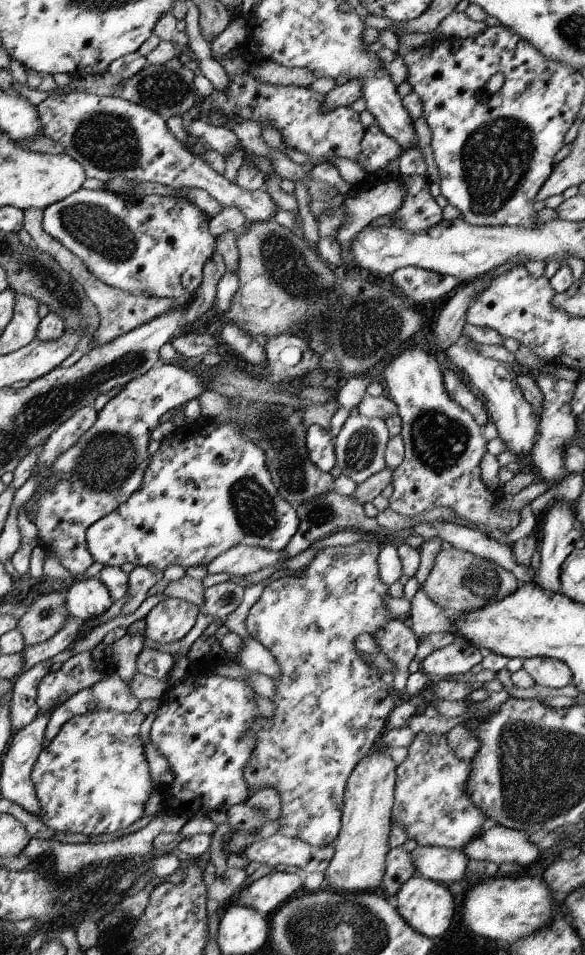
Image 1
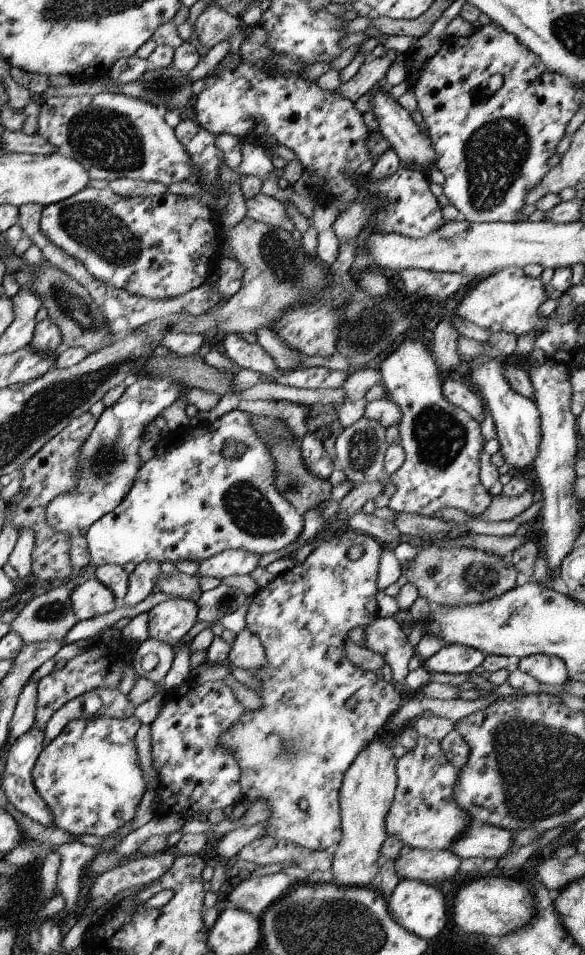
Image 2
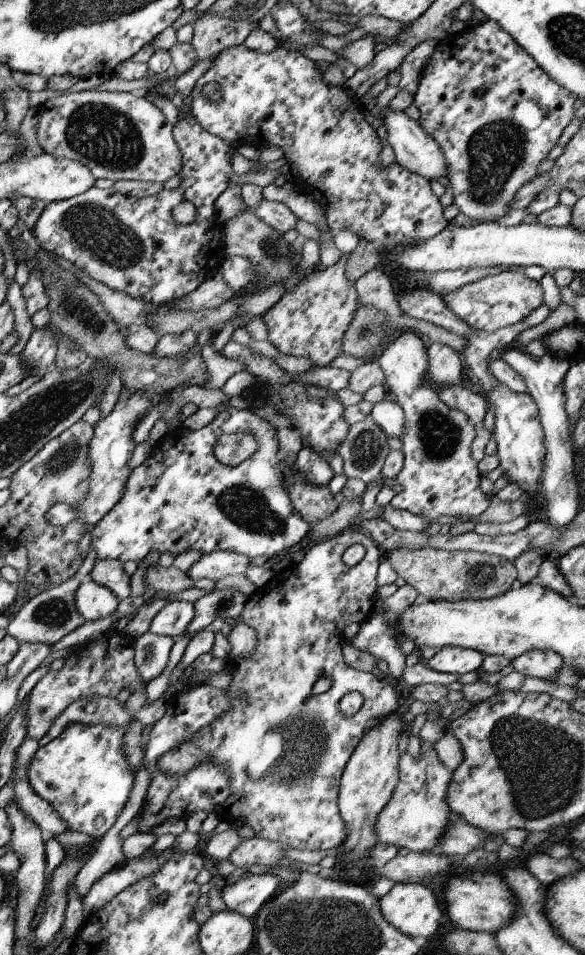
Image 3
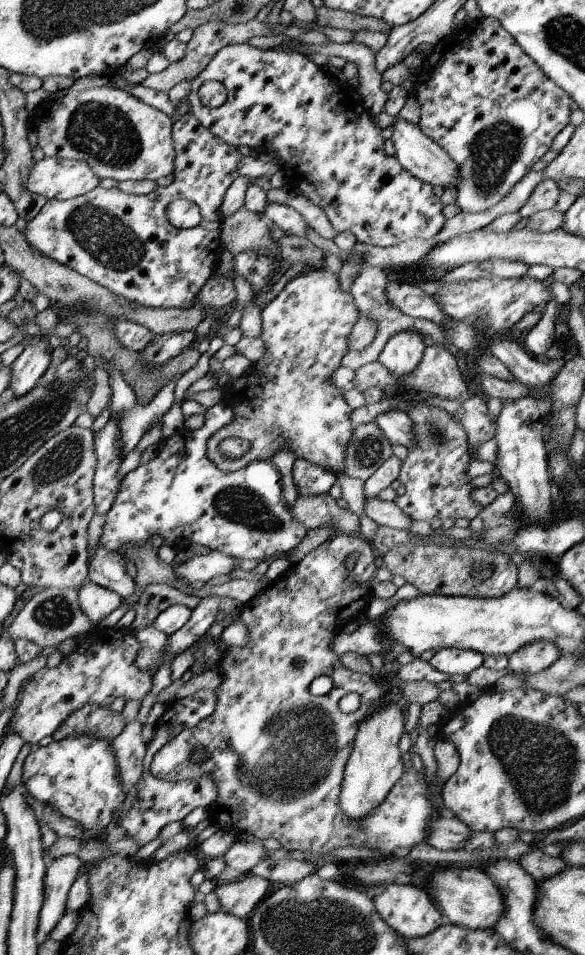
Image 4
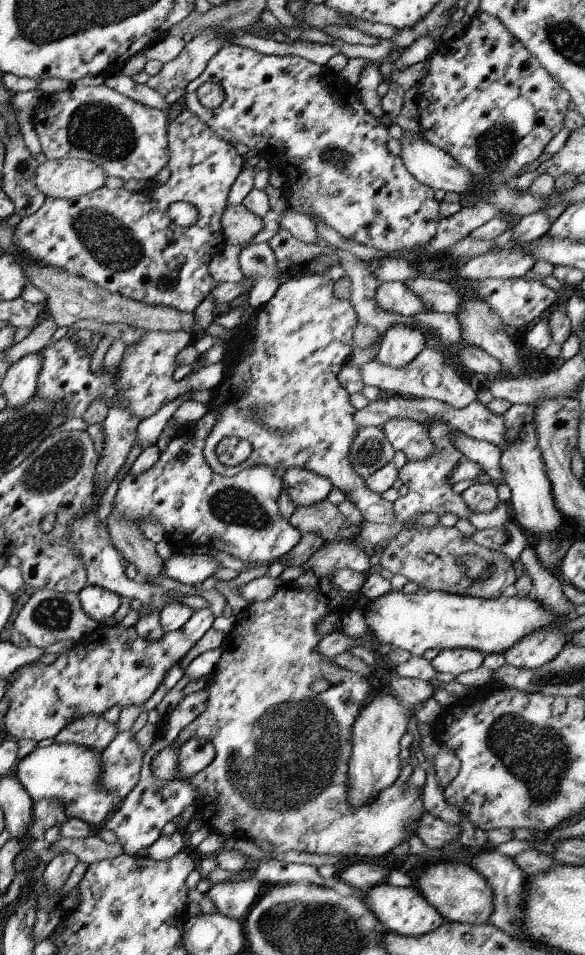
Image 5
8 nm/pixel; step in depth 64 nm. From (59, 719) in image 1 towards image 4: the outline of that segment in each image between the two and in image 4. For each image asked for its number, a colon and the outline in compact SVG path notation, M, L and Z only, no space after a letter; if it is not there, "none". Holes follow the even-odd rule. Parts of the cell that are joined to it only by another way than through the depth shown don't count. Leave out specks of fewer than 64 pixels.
2: M119 684L115 688L95 688L83 696L77 696L73 700L69 700L61 710L57 710L49 722L45 724L43 728L43 742L45 746L57 738L57 734L65 728L67 722L71 720L85 720L87 718L87 712L83 710L83 700L87 696L99 696L101 700L101 706L99 710L95 712L95 716L109 716L109 718L115 718L115 720L127 720L133 716L135 712L135 704L119 690Z
3: M97 698L97 708L89 716L83 712L85 702L87 700L75 700L73 704L69 704L57 716L57 720L51 724L49 732L39 740L39 746L45 746L47 742L55 740L67 728L67 724L83 724L83 726L107 724L107 726L115 726L115 728L125 728L133 720L127 706L121 704L117 698Z
4: M83 706L79 710L75 710L69 718L65 718L65 722L49 736L53 742L59 742L67 736L73 734L87 734L91 732L93 738L99 740L113 740L117 738L123 728L125 728L125 718L123 714L115 714L111 712L111 708L97 708L97 706Z

